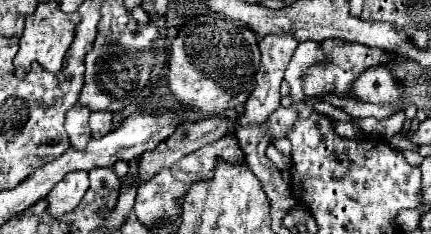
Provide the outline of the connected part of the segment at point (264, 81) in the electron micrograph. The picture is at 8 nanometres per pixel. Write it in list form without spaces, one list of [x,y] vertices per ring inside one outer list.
[[[267,35],[259,41],[259,49],[261,49],[261,65],[257,69],[257,85],[251,93],[251,97],[247,99],[245,107],[243,107],[243,113],[239,115],[237,123],[241,127],[245,125],[265,125],[269,121],[269,115],[279,107],[281,103],[281,95],[279,95],[279,85],[283,81],[283,73],[285,73],[285,67],[289,65],[289,59],[293,57],[293,51],[297,47],[297,41],[291,37],[291,35]]]

